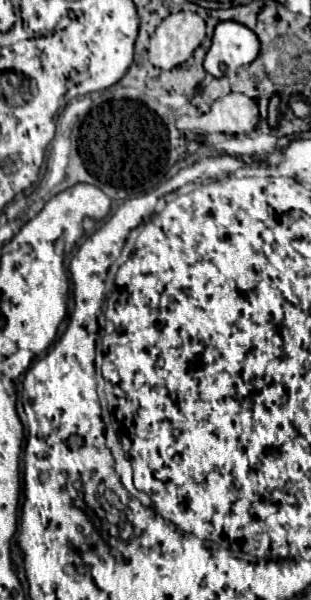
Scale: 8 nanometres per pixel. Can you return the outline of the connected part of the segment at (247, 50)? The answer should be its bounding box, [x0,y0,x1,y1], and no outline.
[204,20,260,78]

